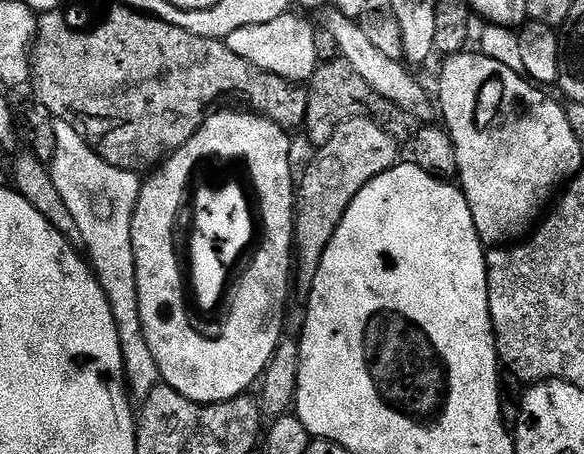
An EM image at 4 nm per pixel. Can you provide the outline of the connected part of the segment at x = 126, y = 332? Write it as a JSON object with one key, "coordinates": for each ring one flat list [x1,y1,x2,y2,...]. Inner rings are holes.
{"coordinates":[[56,120,53,131,57,134,57,150,55,157,49,162,51,177,57,186,57,191,61,193,61,199,65,201,65,206,69,206,69,214,73,214,73,222,77,222,77,230,81,230,82,247,87,248,86,259,95,271,97,282,101,282,101,290,105,290,105,298,109,298,109,306,113,310,113,322,117,322,117,334,123,355,123,374,130,395,146,398,152,390,160,387,161,377,157,358,153,358,153,350,149,350,149,342,145,342,145,330,141,326,141,306,137,298,137,266,133,254,131,227,135,207,139,201,140,173,126,172,109,166,109,162,101,159,88,146,85,138,81,138,81,134,77,134,77,130,69,126,69,122]]}

